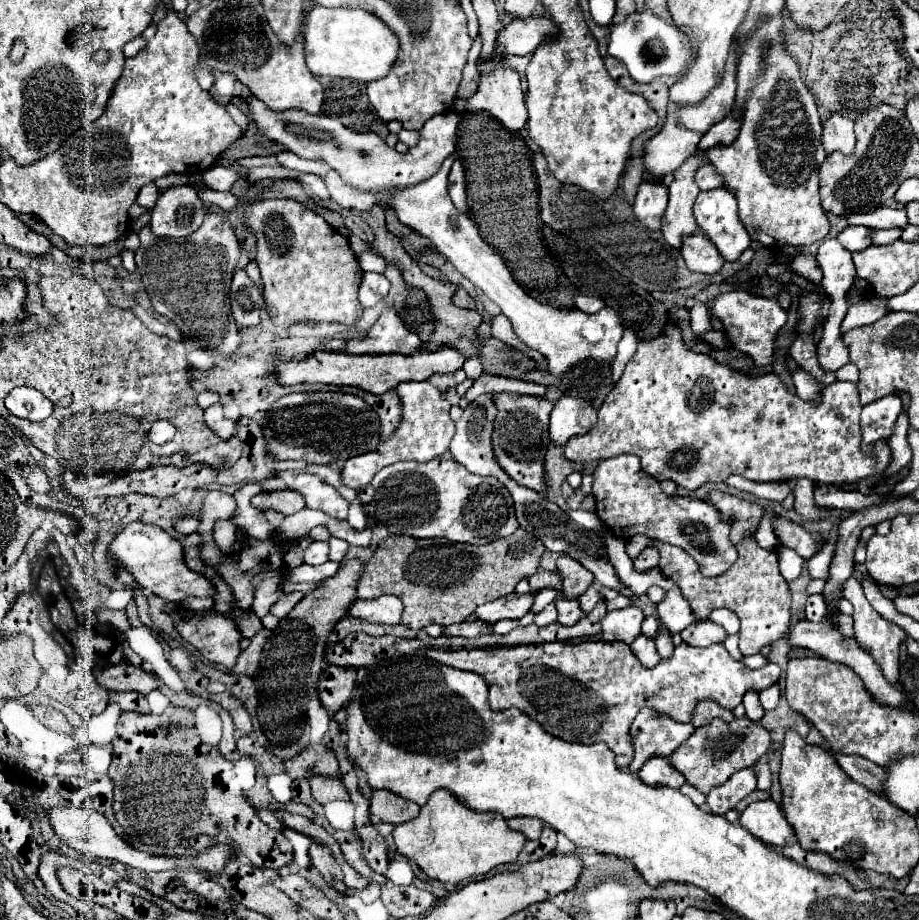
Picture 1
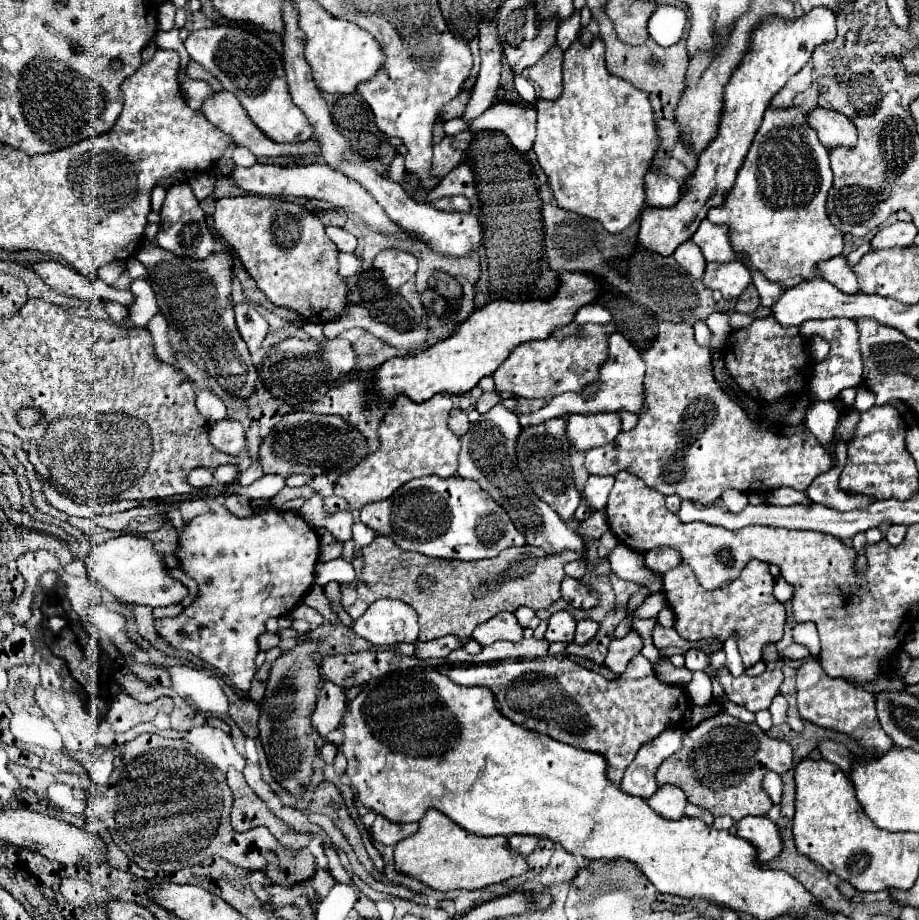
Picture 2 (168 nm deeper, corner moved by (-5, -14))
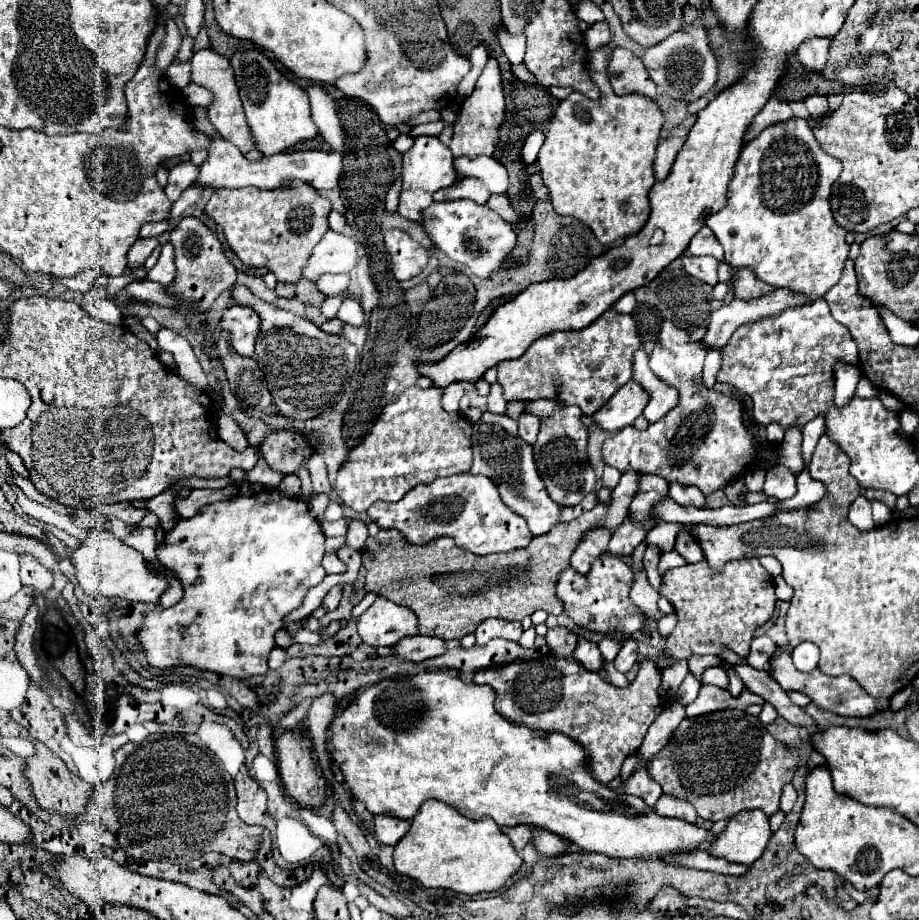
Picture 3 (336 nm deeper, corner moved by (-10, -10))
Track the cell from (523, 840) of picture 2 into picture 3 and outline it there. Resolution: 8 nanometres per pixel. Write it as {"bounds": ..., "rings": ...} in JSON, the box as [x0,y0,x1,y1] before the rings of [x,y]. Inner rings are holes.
{"bounds":[500,825,532,851],"rings":[[[518,825],[518,827],[500,827],[502,831],[506,831],[506,835],[510,837],[512,845],[516,851],[522,851],[530,839],[532,839],[532,827],[526,827],[526,825]]]}

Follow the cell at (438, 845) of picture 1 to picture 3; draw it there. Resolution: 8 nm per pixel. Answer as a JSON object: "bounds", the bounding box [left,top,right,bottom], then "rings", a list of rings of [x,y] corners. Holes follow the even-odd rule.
{"bounds":[394,801,522,895],"rings":[[[426,801],[412,819],[410,831],[394,845],[394,867],[400,875],[420,881],[428,889],[448,889],[462,895],[474,895],[484,891],[498,891],[522,865],[522,859],[514,851],[510,839],[498,829],[492,819],[470,821],[442,801]]]}

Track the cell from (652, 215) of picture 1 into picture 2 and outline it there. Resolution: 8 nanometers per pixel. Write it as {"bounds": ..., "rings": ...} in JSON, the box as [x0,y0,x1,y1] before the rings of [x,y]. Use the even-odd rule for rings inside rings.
{"bounds":[645,169,681,209],"rings":[[[649,169],[645,175],[645,205],[657,207],[657,209],[669,209],[677,205],[677,199],[681,197],[679,183],[671,177],[663,177],[661,173]]]}

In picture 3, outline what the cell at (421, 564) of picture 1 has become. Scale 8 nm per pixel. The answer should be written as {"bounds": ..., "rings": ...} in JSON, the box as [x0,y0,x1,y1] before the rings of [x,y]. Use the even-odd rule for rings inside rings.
{"bounds":[362,471,642,641],"rings":[[[626,471],[614,487],[610,505],[596,505],[570,523],[558,523],[546,535],[534,537],[526,549],[510,553],[478,557],[470,551],[462,551],[448,537],[418,547],[408,543],[396,529],[380,529],[376,537],[368,537],[368,551],[362,555],[362,563],[368,571],[364,589],[410,607],[418,617],[418,635],[440,637],[444,641],[474,633],[474,629],[490,617],[522,621],[538,609],[544,609],[548,615],[560,615],[562,603],[554,595],[558,575],[570,567],[570,555],[588,531],[596,527],[614,531],[626,519],[630,499],[634,499],[642,475],[640,471]]]}

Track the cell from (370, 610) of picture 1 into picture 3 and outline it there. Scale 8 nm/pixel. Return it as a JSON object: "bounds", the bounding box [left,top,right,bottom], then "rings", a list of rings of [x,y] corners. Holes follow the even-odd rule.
{"bounds":[358,597,418,647],"rings":[[[378,597],[358,617],[358,633],[366,645],[392,647],[398,639],[418,633],[418,619],[408,607]]]}

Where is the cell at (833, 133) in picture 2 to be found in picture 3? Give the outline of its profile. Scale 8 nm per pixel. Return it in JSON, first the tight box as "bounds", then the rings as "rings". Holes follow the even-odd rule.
{"bounds":[804,93,828,123],"rings":[[[812,93],[812,95],[804,97],[804,105],[806,105],[806,109],[812,113],[812,121],[814,121],[814,123],[818,123],[818,121],[822,119],[822,113],[828,111],[828,101],[826,101],[826,97],[822,97],[822,95],[818,95],[818,93]]]}

